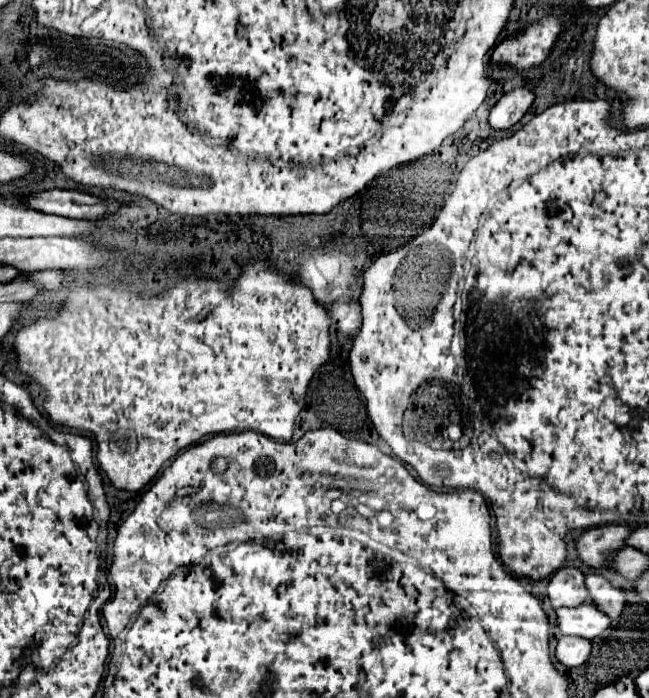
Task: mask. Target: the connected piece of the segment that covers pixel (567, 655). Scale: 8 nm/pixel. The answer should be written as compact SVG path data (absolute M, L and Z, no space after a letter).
M562 636L556 646L556 658L566 666L580 666L590 656L592 644L586 638L574 638L574 636Z

